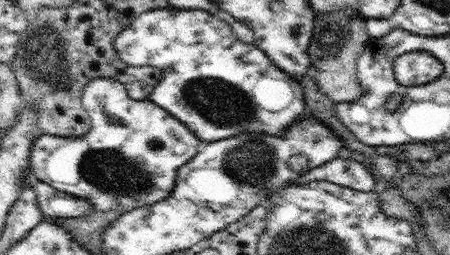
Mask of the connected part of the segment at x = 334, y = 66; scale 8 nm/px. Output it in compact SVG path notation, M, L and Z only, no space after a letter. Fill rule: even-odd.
M352 18L350 35L349 41L341 51L318 59L312 71L317 87L320 87L320 90L335 104L359 99L362 94L362 87L357 77L357 60L370 39L366 20Z

